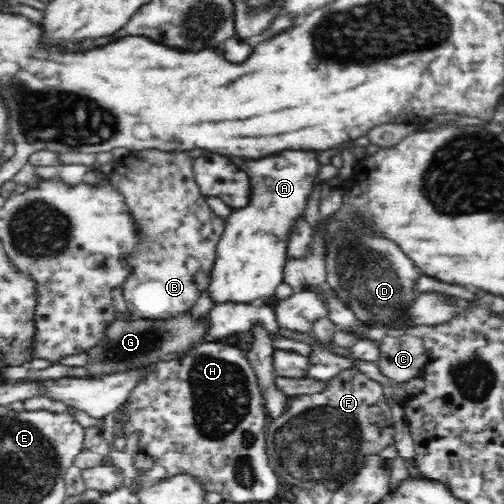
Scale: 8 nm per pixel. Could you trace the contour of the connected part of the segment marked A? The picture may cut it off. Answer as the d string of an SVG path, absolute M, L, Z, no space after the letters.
M286 150L286 152L278 152L274 156L264 158L243 158L242 156L236 158L234 156L232 162L236 162L249 176L252 196L244 208L235 209L225 220L224 230L216 244L214 264L210 270L210 280L206 284L206 290L210 292L210 298L216 305L225 302L257 304L275 294L274 290L283 282L282 270L289 258L287 254L288 232L296 216L304 213L307 200L312 195L316 184L320 184L321 181L317 179L317 175L322 165L318 163L315 151L301 150Z

